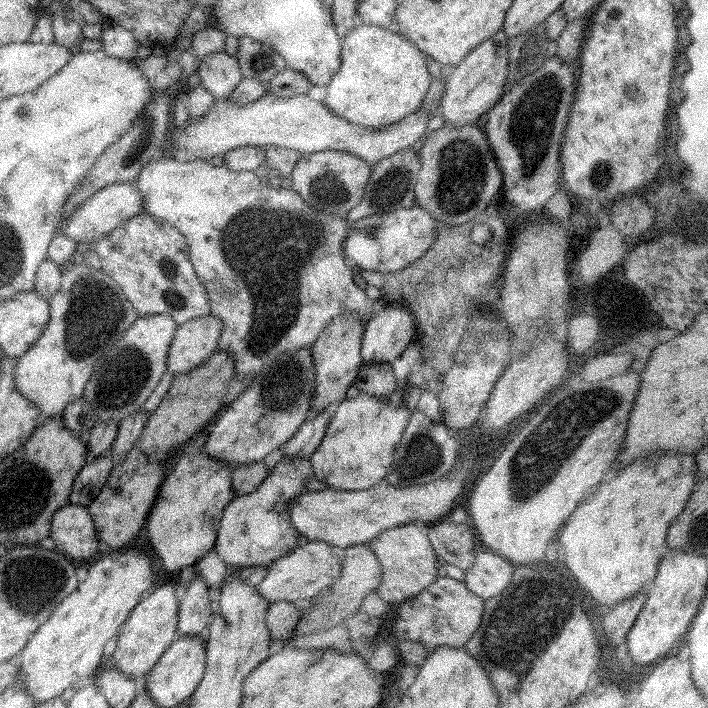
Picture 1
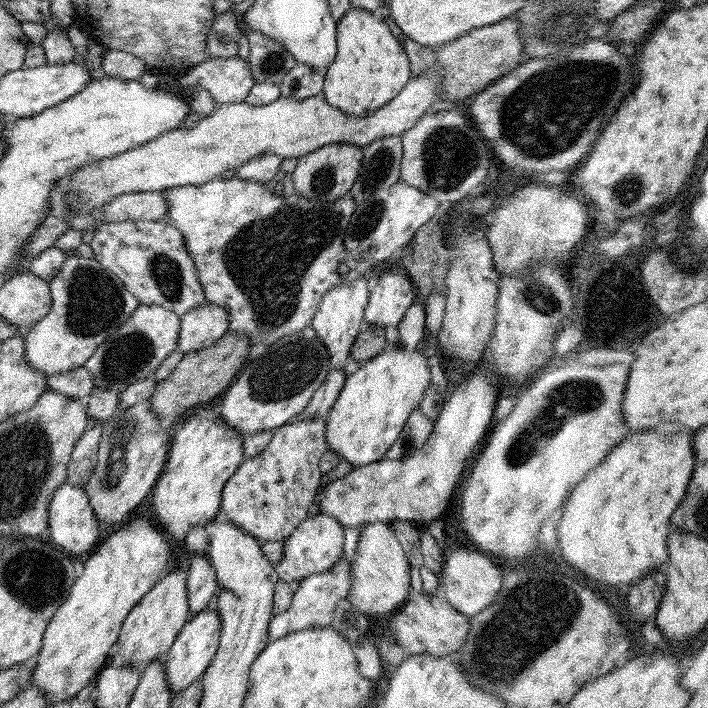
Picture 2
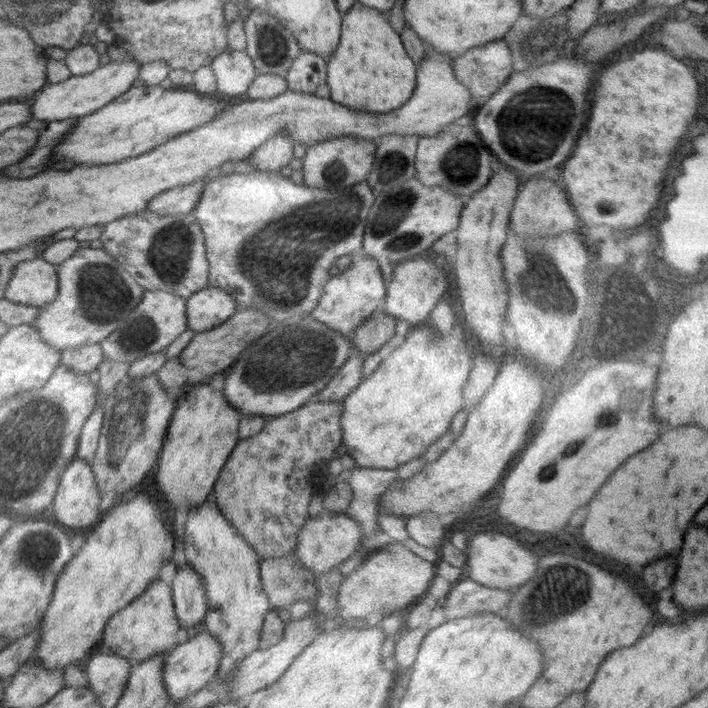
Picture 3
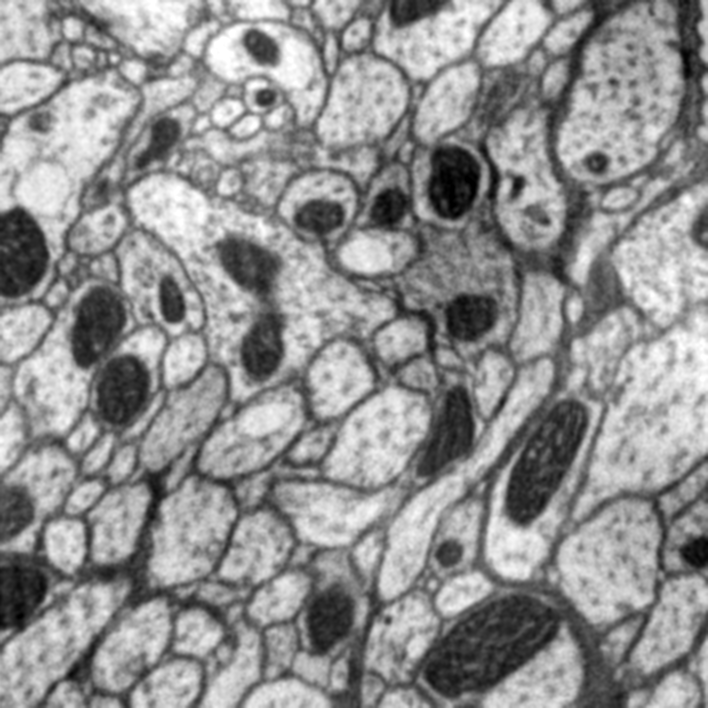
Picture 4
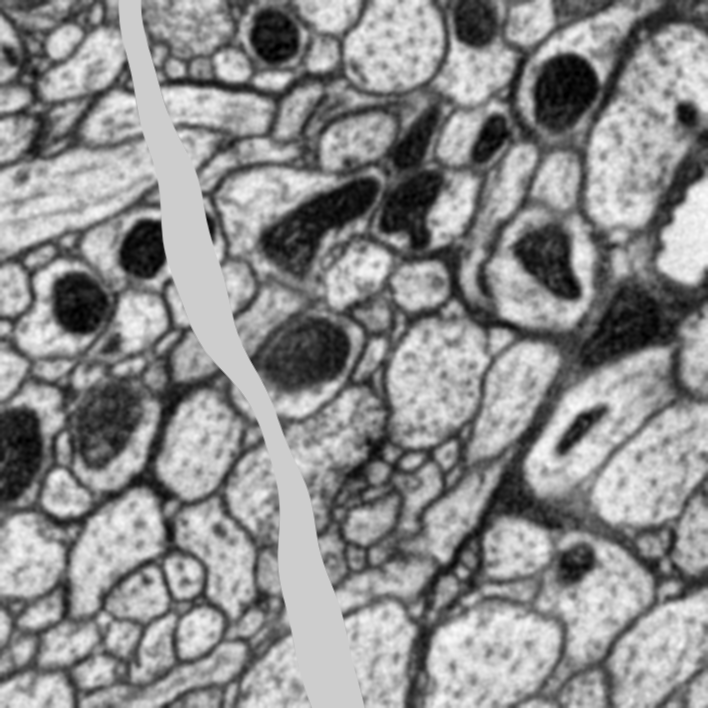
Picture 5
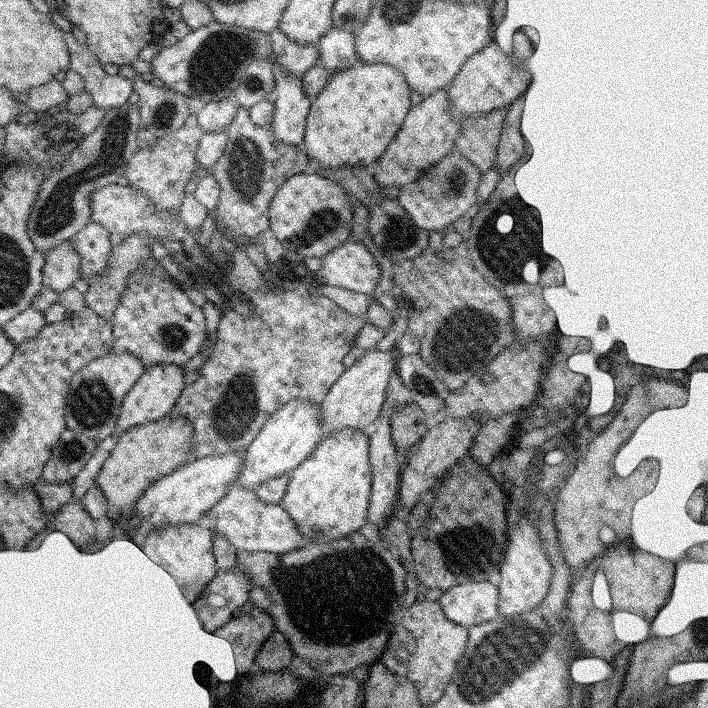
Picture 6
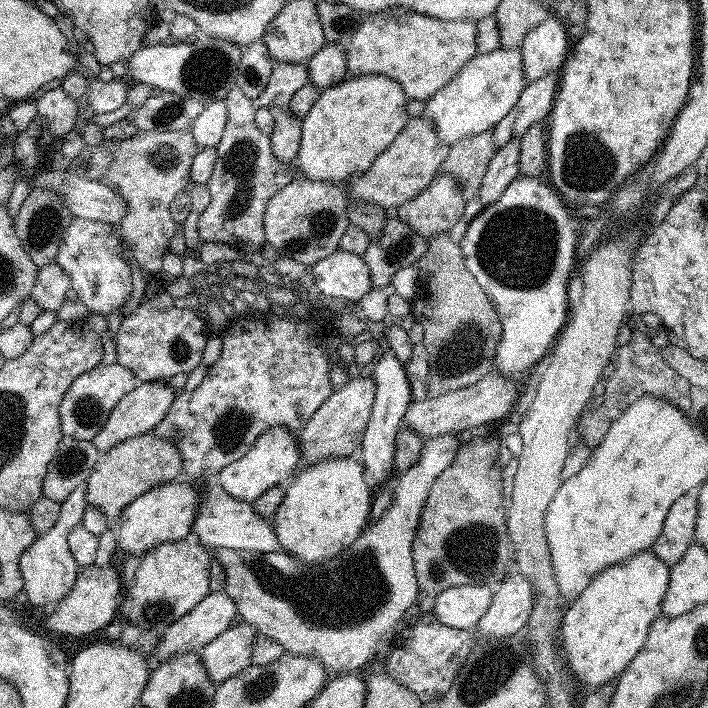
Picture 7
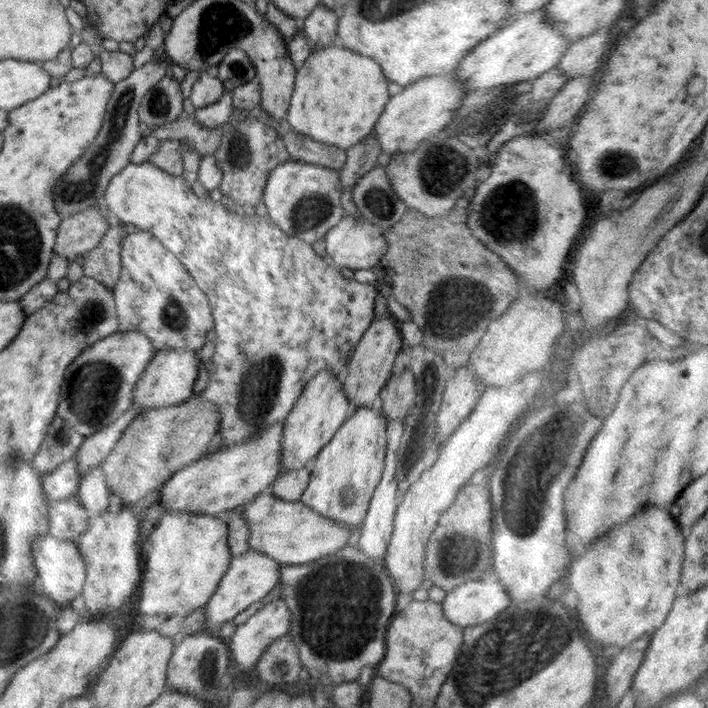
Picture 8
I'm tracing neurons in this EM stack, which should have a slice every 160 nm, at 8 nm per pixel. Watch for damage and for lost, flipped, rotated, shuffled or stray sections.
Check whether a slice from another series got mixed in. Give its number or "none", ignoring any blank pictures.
none

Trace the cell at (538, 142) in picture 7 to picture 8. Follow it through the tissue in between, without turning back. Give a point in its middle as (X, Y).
(567, 104)

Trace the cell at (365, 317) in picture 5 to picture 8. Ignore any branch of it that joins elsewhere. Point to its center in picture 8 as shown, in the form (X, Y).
(398, 397)

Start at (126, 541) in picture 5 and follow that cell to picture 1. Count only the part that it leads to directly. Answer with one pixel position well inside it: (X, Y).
(72, 645)

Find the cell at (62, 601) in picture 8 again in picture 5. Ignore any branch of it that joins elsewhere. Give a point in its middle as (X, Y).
(64, 499)

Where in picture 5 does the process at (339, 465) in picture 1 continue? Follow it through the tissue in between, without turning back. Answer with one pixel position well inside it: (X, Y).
(435, 385)

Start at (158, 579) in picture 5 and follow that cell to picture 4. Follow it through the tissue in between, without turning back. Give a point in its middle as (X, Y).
(127, 652)

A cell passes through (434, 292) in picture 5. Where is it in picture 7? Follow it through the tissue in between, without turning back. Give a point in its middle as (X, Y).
(338, 426)

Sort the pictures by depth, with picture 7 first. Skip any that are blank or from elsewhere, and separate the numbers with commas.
7, 6, 8, 4, 1, 2, 3, 5

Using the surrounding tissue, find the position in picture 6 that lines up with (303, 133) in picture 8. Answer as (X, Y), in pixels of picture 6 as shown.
(322, 142)

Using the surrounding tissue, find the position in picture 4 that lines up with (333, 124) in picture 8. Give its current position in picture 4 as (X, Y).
(354, 142)

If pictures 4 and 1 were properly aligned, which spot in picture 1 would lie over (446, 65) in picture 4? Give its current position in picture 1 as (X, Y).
(464, 61)

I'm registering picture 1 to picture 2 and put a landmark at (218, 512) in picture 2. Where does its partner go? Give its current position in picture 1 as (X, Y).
(213, 529)

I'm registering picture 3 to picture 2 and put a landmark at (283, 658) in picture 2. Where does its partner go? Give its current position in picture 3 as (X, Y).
(279, 699)

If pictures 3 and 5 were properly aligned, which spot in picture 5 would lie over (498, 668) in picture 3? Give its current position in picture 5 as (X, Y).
(502, 676)

